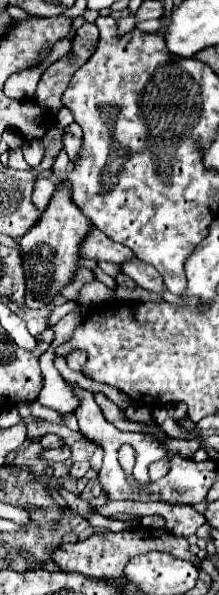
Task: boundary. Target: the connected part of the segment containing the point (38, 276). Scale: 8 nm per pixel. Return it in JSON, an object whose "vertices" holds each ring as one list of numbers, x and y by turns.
{"vertices":[[69,181,57,183,51,203,41,213,39,223,35,223,35,227,31,227,31,231,27,231,27,235,19,239,27,287,35,287,35,309,41,309,51,303,63,287,75,281,79,261,83,261,81,245,83,239,89,235,91,227,93,223,89,223,89,219,79,211,79,207,75,207,71,199]]}

